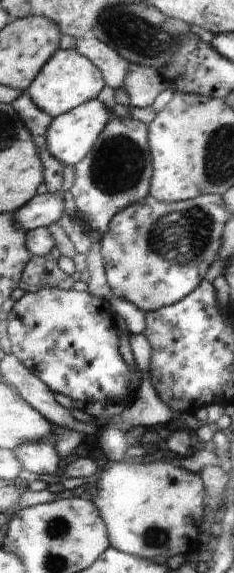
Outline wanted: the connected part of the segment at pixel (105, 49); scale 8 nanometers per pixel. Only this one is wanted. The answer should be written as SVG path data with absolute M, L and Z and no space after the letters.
M93 34L78 37L75 50L91 61L107 79L108 86L117 90L123 86L130 69L130 62L125 60L116 50L107 46Z

